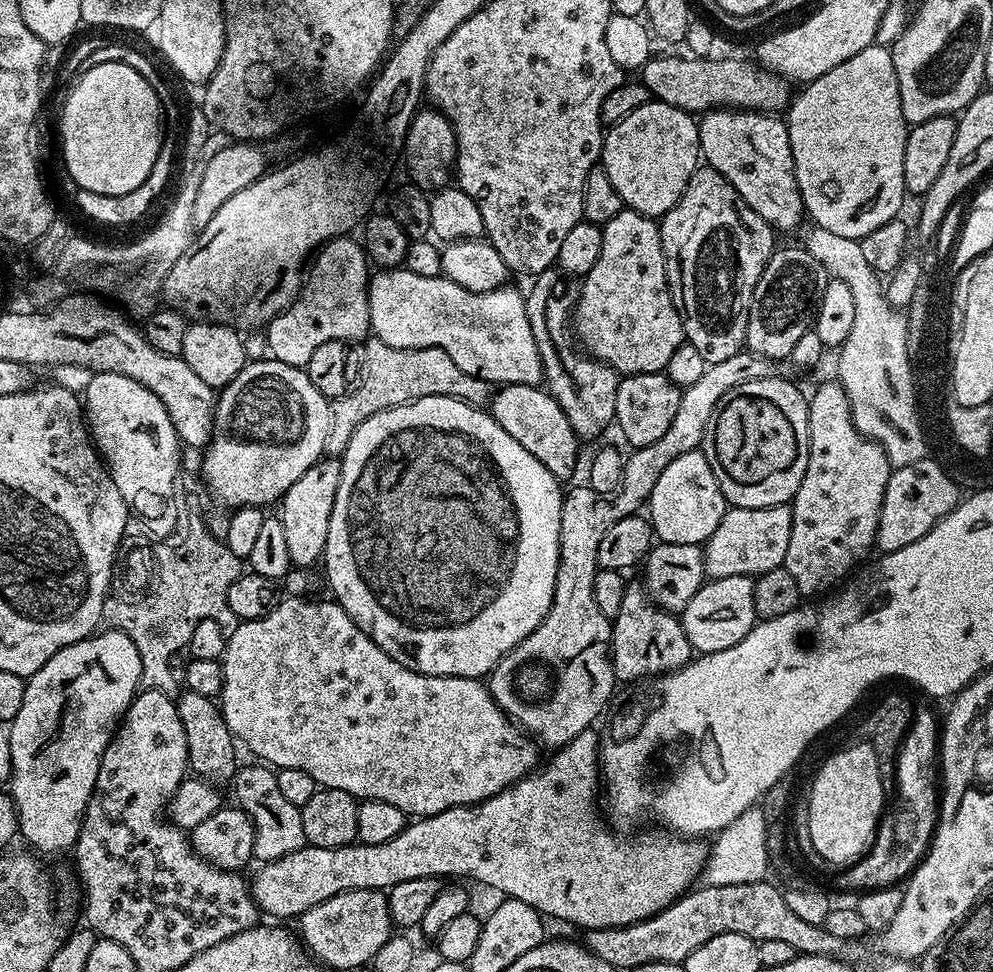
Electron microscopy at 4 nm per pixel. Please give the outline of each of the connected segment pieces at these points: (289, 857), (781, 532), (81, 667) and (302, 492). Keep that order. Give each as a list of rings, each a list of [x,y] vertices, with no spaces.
[[[588,728],[578,738],[574,738],[570,743],[565,744],[563,748],[553,751],[552,761],[539,770],[524,776],[517,784],[511,788],[502,790],[490,798],[486,798],[477,804],[459,804],[457,808],[442,810],[442,814],[433,816],[421,816],[413,819],[390,842],[378,842],[377,844],[361,844],[353,842],[342,846],[341,848],[313,848],[305,846],[298,849],[294,854],[286,854],[277,860],[269,860],[263,865],[264,868],[256,877],[251,877],[250,887],[252,897],[256,899],[256,904],[260,907],[261,913],[272,916],[292,916],[299,918],[306,910],[334,898],[338,894],[346,891],[356,891],[359,888],[366,890],[387,890],[398,886],[398,882],[410,882],[410,878],[445,878],[444,876],[469,876],[472,880],[477,880],[480,884],[485,884],[488,888],[493,888],[496,892],[501,892],[501,897],[512,897],[518,902],[526,902],[526,905],[532,906],[534,910],[540,912],[544,918],[553,916],[556,920],[565,920],[568,924],[577,924],[580,930],[589,928],[617,928],[618,926],[630,926],[634,922],[642,922],[654,914],[658,914],[666,906],[670,906],[674,901],[680,899],[685,892],[689,891],[701,879],[704,863],[707,862],[710,855],[710,848],[703,839],[689,838],[679,834],[673,834],[667,830],[656,830],[660,832],[644,832],[641,836],[636,836],[633,840],[619,840],[606,825],[600,821],[600,816],[596,813],[596,791],[602,788],[602,740],[596,737],[597,729]]]
[[[788,504],[769,508],[733,508],[725,511],[718,530],[710,534],[704,549],[704,570],[711,579],[735,576],[758,577],[783,565],[786,546],[790,546],[792,510]]]
[[[100,630],[85,640],[58,650],[58,654],[54,654],[54,658],[50,658],[42,670],[27,677],[22,710],[18,710],[6,729],[12,767],[10,795],[16,803],[19,835],[22,840],[24,836],[29,849],[37,848],[32,849],[37,853],[64,852],[75,845],[84,811],[98,778],[102,754],[116,735],[116,729],[132,705],[132,699],[136,697],[141,670],[138,650],[129,636],[115,630]]]
[[[322,458],[290,490],[286,490],[284,499],[279,501],[278,515],[286,533],[286,547],[290,553],[290,562],[297,569],[311,569],[311,564],[321,563],[326,534],[330,534],[330,514],[334,510],[334,498],[338,494],[338,484],[342,482],[342,466],[339,459]]]

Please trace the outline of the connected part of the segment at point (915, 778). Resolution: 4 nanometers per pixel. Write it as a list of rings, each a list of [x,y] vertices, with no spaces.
[[[920,705],[913,711],[911,726],[900,744],[896,758],[896,791],[894,799],[896,805],[889,807],[880,817],[880,825],[876,828],[876,837],[873,838],[867,852],[856,861],[847,865],[836,876],[836,884],[844,892],[863,893],[865,890],[890,888],[899,885],[901,881],[912,875],[917,864],[924,858],[928,845],[932,842],[932,835],[936,833],[938,819],[938,753],[939,753],[940,724],[933,712]]]

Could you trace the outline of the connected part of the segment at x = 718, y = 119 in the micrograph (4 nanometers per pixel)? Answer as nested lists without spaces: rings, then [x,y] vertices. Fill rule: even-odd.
[[[714,108],[703,113],[698,123],[700,154],[707,167],[718,170],[742,194],[742,202],[774,230],[788,232],[798,227],[806,213],[796,181],[787,123],[779,115],[742,108]]]

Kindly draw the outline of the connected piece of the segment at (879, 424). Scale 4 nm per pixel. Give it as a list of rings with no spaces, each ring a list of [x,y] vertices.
[[[812,226],[809,229],[802,240],[802,247],[810,254],[814,254],[818,262],[822,262],[829,277],[846,282],[846,286],[850,286],[850,295],[854,298],[854,326],[850,330],[850,338],[846,338],[846,342],[838,349],[840,355],[838,379],[846,390],[854,426],[863,436],[877,440],[884,447],[893,469],[910,466],[924,458],[920,453],[921,444],[918,443],[920,432],[916,432],[916,416],[912,416],[912,390],[918,384],[908,384],[908,371],[914,368],[914,364],[908,351],[908,321],[905,313],[892,308],[887,301],[885,285],[870,266],[870,262],[866,262],[860,241],[854,238],[842,238],[842,234],[834,234],[825,228]]]

